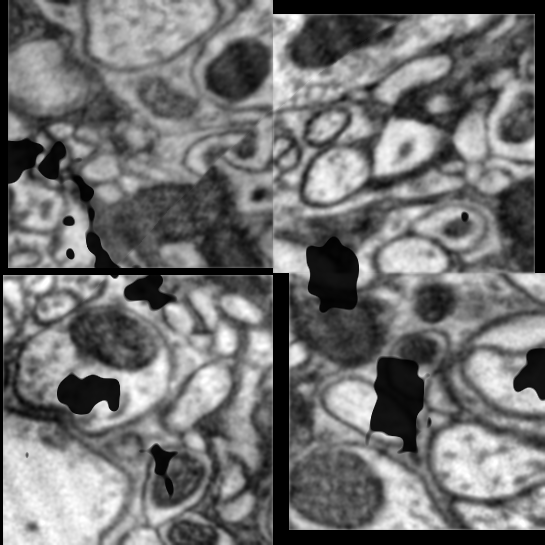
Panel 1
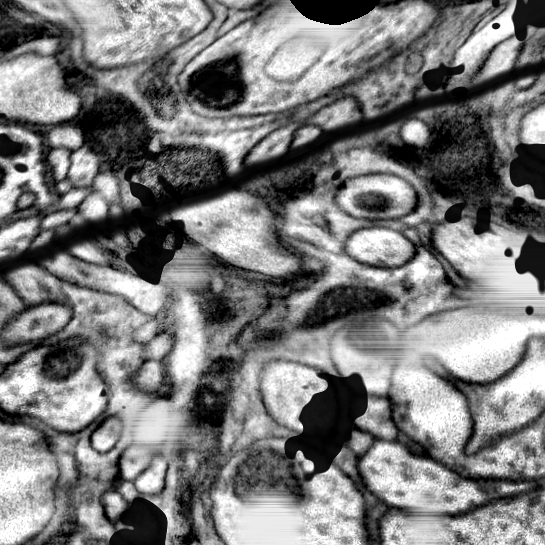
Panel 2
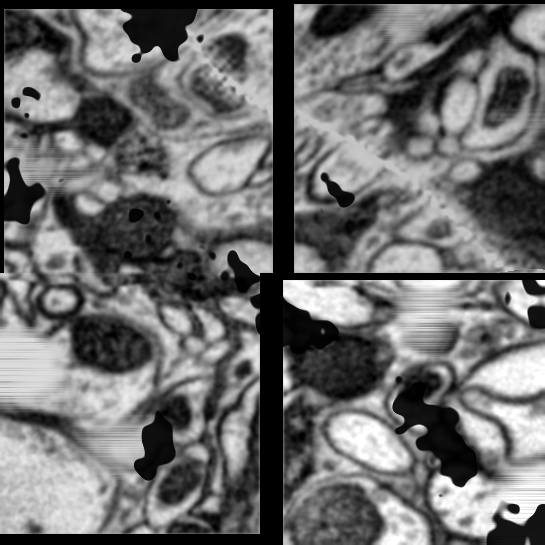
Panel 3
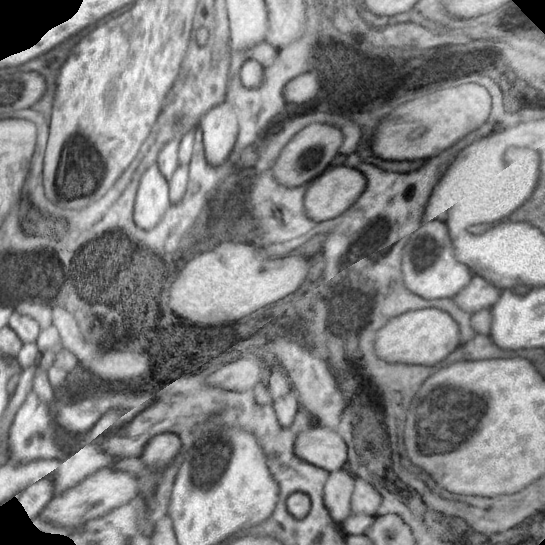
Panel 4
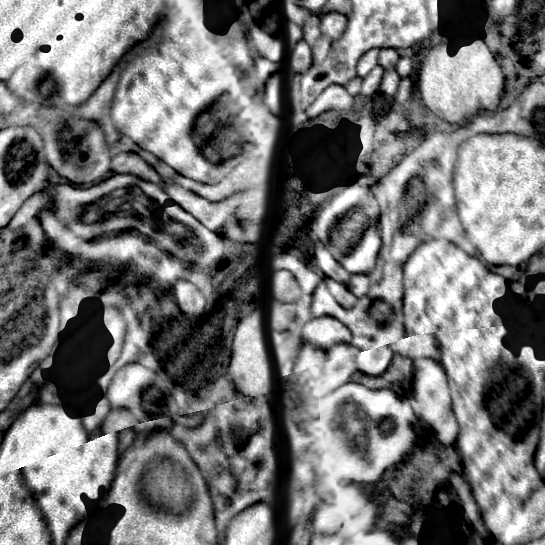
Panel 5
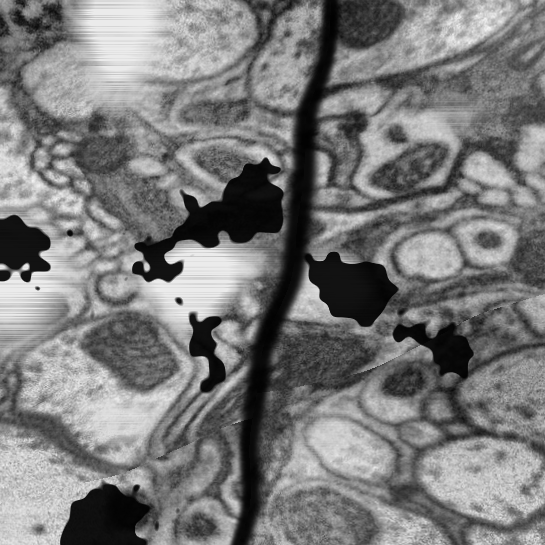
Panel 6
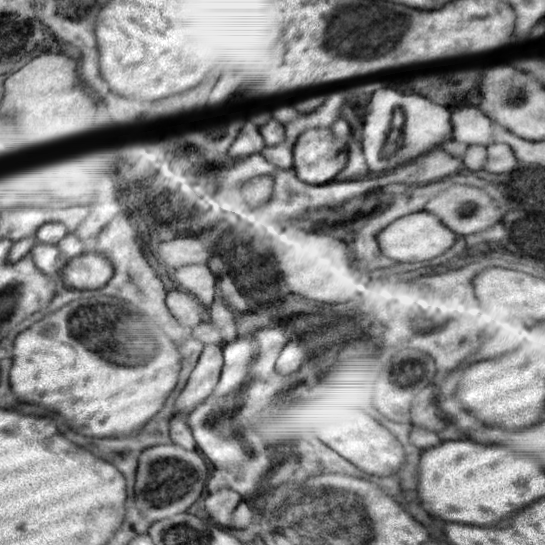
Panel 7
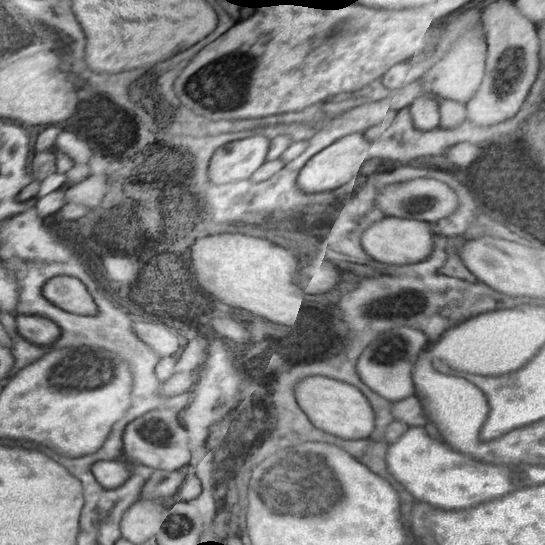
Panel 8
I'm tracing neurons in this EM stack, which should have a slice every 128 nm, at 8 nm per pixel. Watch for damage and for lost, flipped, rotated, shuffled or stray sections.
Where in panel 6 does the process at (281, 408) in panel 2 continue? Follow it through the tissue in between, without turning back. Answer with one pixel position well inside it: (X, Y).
(348, 448)

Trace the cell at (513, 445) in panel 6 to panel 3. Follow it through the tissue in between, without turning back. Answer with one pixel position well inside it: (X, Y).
(472, 506)

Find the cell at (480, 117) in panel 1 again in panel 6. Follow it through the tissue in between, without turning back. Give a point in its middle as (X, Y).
(481, 166)

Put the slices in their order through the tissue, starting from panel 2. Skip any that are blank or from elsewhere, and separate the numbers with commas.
2, 4, 8, 3, 1, 7, 5, 6

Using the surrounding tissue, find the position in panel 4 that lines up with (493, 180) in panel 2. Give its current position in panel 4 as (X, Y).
(366, 68)

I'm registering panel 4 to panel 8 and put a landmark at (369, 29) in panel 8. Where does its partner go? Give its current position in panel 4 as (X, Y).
(155, 22)

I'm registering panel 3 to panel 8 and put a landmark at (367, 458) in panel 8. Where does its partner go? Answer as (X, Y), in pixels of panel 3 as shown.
(395, 488)

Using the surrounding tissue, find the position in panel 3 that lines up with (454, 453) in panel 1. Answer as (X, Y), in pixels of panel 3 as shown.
(462, 492)

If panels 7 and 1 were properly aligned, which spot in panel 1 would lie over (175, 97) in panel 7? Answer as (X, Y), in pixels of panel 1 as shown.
(171, 69)

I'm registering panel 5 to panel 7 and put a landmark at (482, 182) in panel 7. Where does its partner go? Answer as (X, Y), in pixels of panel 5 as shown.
(310, 507)

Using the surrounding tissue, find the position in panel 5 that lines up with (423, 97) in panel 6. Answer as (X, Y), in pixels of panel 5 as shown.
(426, 462)

